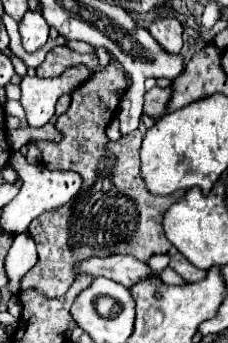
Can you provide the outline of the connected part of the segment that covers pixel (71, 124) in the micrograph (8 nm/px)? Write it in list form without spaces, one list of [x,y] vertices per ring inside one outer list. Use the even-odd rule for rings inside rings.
[[[56,46],[46,54],[46,60],[36,68],[36,76],[60,76],[60,72],[64,72],[64,68],[68,68],[70,64],[86,64],[94,70],[94,74],[80,88],[76,88],[76,92],[72,92],[70,108],[66,110],[66,114],[62,114],[58,118],[58,132],[62,132],[62,140],[60,142],[38,142],[38,148],[42,150],[42,162],[46,168],[80,172],[84,176],[84,192],[80,192],[80,196],[76,196],[76,200],[72,200],[72,204],[64,204],[64,208],[44,212],[36,220],[32,220],[28,232],[30,232],[32,240],[36,242],[38,262],[20,280],[20,292],[34,288],[40,294],[44,292],[46,298],[60,298],[66,294],[66,290],[74,282],[72,266],[84,258],[108,256],[108,254],[130,254],[142,262],[148,262],[156,254],[166,254],[172,248],[172,244],[166,240],[166,234],[162,228],[162,218],[164,218],[168,206],[172,206],[184,194],[184,192],[176,192],[172,196],[162,198],[162,196],[152,196],[144,188],[144,182],[142,182],[140,170],[138,170],[140,168],[138,148],[142,142],[140,130],[132,132],[128,136],[122,136],[118,142],[108,140],[104,130],[110,124],[110,120],[116,116],[116,108],[118,108],[118,100],[116,100],[114,92],[120,88],[126,90],[126,76],[114,64],[110,64],[106,70],[102,70],[98,66],[96,56],[82,56],[82,54],[72,52],[68,46]]]

